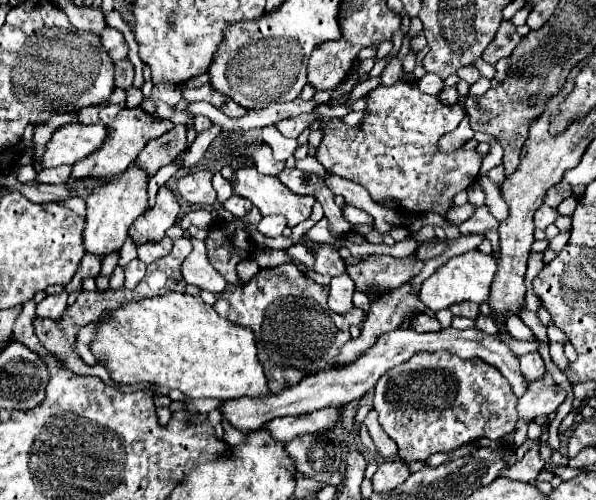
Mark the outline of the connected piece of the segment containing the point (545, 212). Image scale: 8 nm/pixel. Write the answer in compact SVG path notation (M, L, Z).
M541 206L537 212L535 212L535 228L539 228L539 230L545 230L551 222L555 222L555 218L557 218L559 214L557 214L557 210L553 210L553 208L549 208L549 206Z

